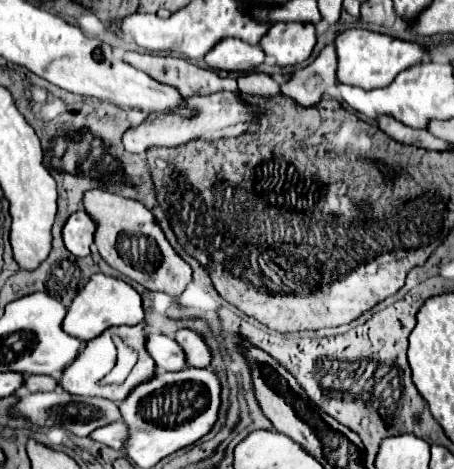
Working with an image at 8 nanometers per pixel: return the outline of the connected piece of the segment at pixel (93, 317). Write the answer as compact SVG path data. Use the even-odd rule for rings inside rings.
M96 273L90 277L90 281L84 285L84 289L72 299L68 313L62 321L62 329L80 341L88 341L88 339L94 339L96 335L100 335L106 327L138 325L138 323L142 323L142 319L144 319L144 309L142 309L142 299L136 293L136 289L130 287L122 279Z

